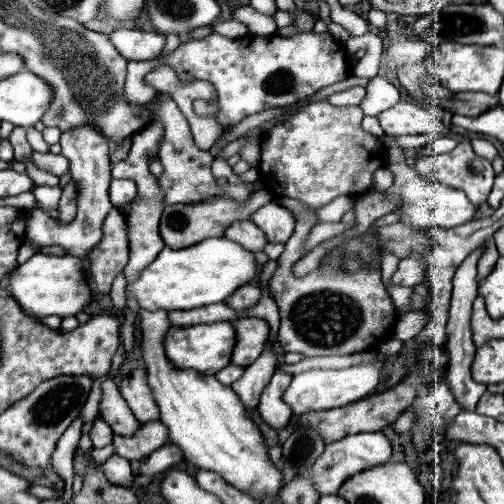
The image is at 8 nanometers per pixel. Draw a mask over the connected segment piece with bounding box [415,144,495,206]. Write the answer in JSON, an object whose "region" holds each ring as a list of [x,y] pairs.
{"region":[[[457,144],[455,150],[447,152],[447,154],[433,154],[433,156],[421,156],[417,158],[415,162],[415,172],[417,176],[425,178],[425,180],[435,180],[435,182],[443,182],[451,188],[457,188],[457,190],[463,190],[467,194],[467,198],[475,204],[475,206],[481,206],[491,188],[493,188],[493,180],[495,180],[495,174],[493,174],[493,168],[491,168],[491,162],[487,158],[481,158],[475,154],[473,146],[471,144]]]}

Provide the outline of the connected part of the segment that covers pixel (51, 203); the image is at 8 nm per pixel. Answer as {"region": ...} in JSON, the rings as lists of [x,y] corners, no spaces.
{"region":[[[37,186],[33,194],[43,208],[57,208],[57,202],[61,198],[61,186]]]}

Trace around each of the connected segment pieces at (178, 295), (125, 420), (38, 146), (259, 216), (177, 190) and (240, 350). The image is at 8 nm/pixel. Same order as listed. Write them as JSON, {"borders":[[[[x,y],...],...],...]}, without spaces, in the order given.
{"borders":[[[[209,238],[193,248],[173,250],[163,248],[159,256],[141,270],[135,282],[127,284],[125,296],[135,298],[139,308],[155,310],[193,310],[207,304],[223,302],[241,284],[247,284],[255,276],[255,258],[237,242],[225,238]]],[[[109,378],[103,384],[103,398],[99,404],[99,416],[113,426],[113,432],[119,436],[133,436],[139,430],[139,422],[133,416],[131,408],[125,404],[119,388]]],[[[27,128],[27,140],[29,140],[29,144],[31,144],[37,152],[49,152],[49,144],[43,140],[41,132],[37,132],[35,128]]],[[[269,202],[251,214],[251,220],[265,232],[269,242],[285,244],[295,228],[295,218],[283,206]]],[[[159,94],[157,98],[157,108],[155,108],[155,122],[163,124],[165,134],[159,146],[159,160],[163,164],[163,174],[157,178],[159,188],[163,192],[163,206],[171,204],[193,204],[193,202],[203,202],[207,198],[215,196],[227,196],[225,190],[217,184],[217,178],[211,174],[211,164],[213,156],[205,150],[199,150],[193,142],[189,124],[177,104],[171,100],[167,94]]],[[[241,318],[233,322],[235,346],[231,354],[231,364],[249,366],[261,352],[269,336],[269,326],[261,318]]]]}

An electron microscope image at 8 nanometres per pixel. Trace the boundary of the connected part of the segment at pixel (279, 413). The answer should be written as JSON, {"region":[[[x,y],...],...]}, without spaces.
{"region":[[[275,372],[271,382],[261,394],[261,402],[257,406],[261,418],[273,428],[273,430],[283,430],[293,416],[293,410],[283,402],[283,392],[289,388],[293,376],[285,372]]]}

